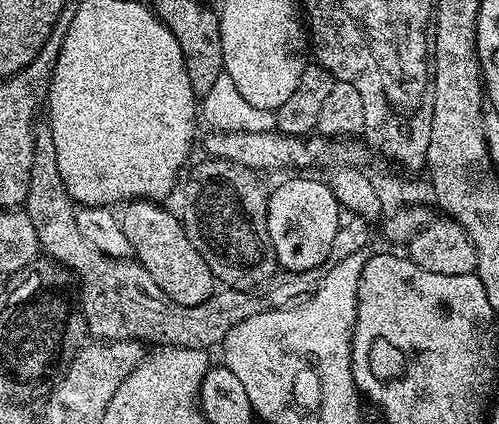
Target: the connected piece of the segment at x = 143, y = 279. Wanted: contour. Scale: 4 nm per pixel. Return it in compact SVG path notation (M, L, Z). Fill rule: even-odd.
M45 121L38 122L33 129L31 185L27 185L23 210L27 217L31 217L31 225L35 225L38 248L62 266L77 267L81 271L82 278L85 278L86 315L93 331L102 341L136 339L142 345L157 343L153 345L162 348L186 347L203 351L213 349L216 343L217 346L224 344L227 333L231 333L239 321L247 321L247 317L255 317L255 313L282 310L308 296L316 291L323 277L327 277L339 261L351 257L351 253L365 251L369 243L369 227L365 224L368 222L364 218L353 217L350 223L349 220L342 222L327 261L315 265L315 269L281 269L256 289L226 287L214 290L213 296L199 305L179 305L165 295L154 293L157 291L155 281L151 281L147 269L143 269L140 263L132 258L113 259L110 255L104 255L95 249L95 245L91 245L91 241L87 241L87 237L83 237L83 233L79 233L79 225L75 225L77 207L67 193L67 185L63 185L63 177L59 177L55 137Z

